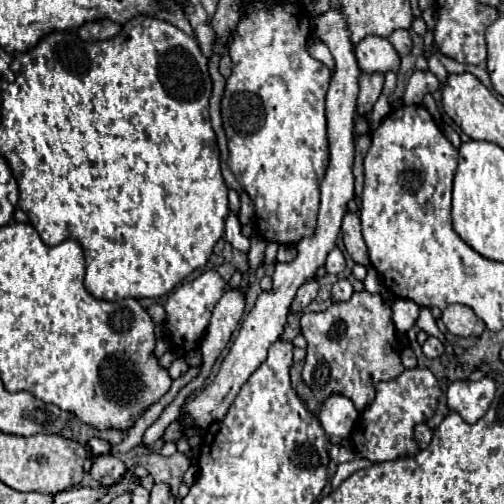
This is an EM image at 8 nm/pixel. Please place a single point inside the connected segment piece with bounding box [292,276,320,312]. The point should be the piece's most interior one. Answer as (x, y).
(308, 290)

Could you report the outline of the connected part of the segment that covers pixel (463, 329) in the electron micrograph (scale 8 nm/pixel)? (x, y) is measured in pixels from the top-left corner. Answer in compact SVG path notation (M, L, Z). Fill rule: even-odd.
M450 304L442 312L442 322L446 324L448 332L456 336L480 336L484 332L484 322L464 304Z

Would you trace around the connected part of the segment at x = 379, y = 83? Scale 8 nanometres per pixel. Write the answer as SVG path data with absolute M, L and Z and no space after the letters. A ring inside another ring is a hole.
M360 74L360 94L358 94L358 114L370 112L384 88L384 74Z

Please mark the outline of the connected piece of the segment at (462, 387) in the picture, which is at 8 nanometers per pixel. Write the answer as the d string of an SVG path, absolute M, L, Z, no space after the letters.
M488 376L478 382L458 380L452 382L448 388L448 406L450 410L458 412L468 424L474 424L490 408L494 392L496 392L496 384Z

